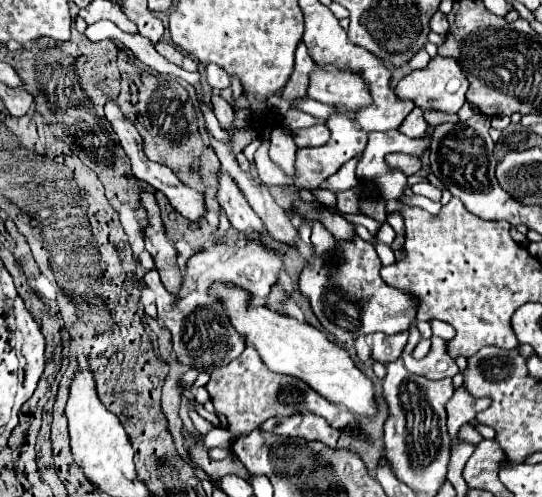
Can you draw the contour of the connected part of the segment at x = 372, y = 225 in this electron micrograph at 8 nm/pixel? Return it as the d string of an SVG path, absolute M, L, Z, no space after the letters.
M329 207L330 210L333 213L339 214L343 216L345 219L347 219L350 223L353 223L354 225L360 224L367 228L367 230L375 237L376 233L378 232L381 223L376 221L375 219L365 216L363 214L358 215L352 215L352 214L342 214L338 211L336 211L334 208Z

